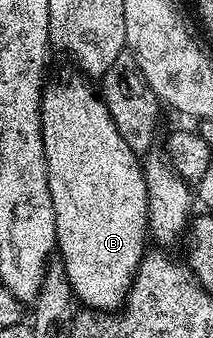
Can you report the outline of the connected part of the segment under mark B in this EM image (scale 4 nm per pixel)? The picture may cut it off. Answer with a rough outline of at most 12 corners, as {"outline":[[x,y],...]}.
{"outline":[[81,73],[47,81],[57,257],[83,307],[148,246],[139,155]]}

